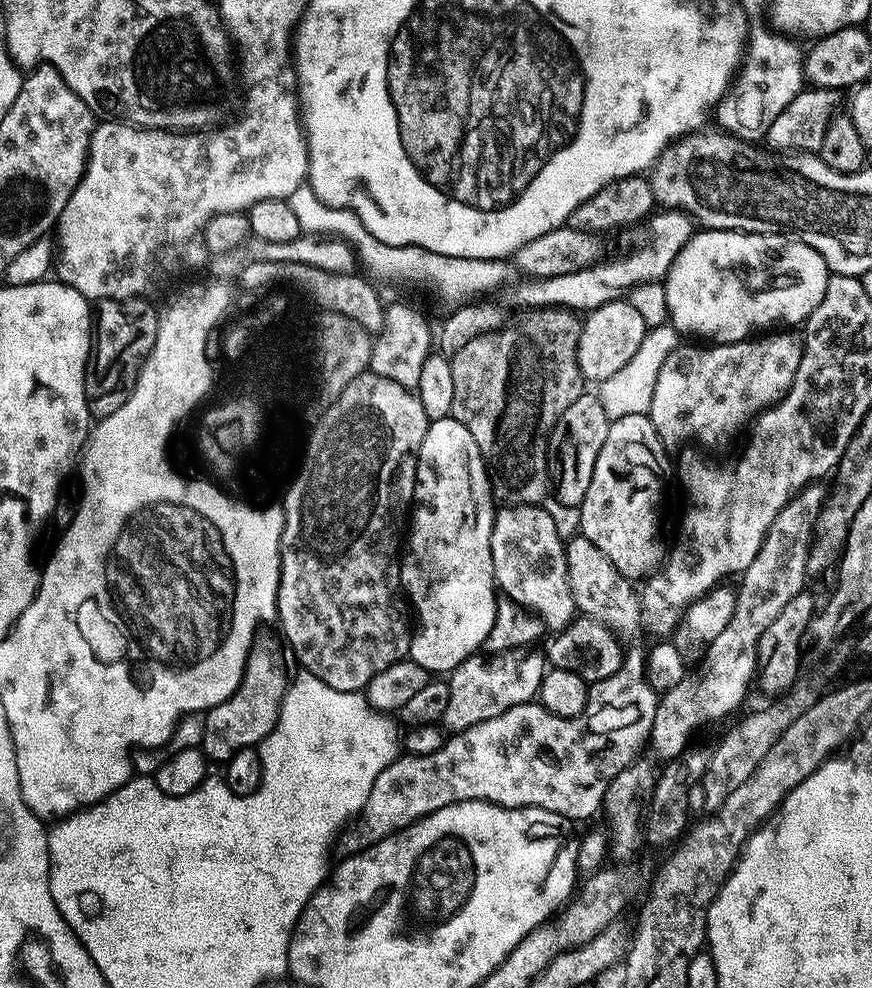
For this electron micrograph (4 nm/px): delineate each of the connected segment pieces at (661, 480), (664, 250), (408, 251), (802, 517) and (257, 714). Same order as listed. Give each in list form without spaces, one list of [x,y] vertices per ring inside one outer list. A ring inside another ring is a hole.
[[[630,414],[629,416],[617,416],[608,425],[608,433],[604,440],[599,441],[598,447],[600,447],[600,453],[597,451],[594,456],[594,463],[590,475],[587,477],[588,489],[583,489],[582,499],[580,504],[580,528],[579,531],[588,540],[593,540],[595,544],[600,547],[601,550],[608,554],[611,560],[615,561],[618,569],[623,572],[624,575],[630,578],[647,578],[656,571],[657,568],[663,565],[666,559],[666,548],[664,552],[664,515],[668,512],[668,495],[672,492],[672,480],[674,484],[674,460],[668,457],[669,449],[666,447],[663,440],[661,440],[658,430],[652,425],[651,415],[636,415]]]
[[[667,209],[662,210],[664,212],[658,214],[655,213],[650,219],[650,242],[644,246],[640,246],[634,249],[629,256],[622,256],[616,258],[612,262],[612,282],[606,278],[605,274],[601,270],[601,265],[595,264],[590,267],[580,268],[574,274],[556,275],[554,278],[542,279],[540,277],[526,278],[522,280],[518,286],[507,289],[509,300],[522,306],[521,308],[526,310],[535,310],[543,307],[565,307],[569,310],[581,310],[589,312],[597,309],[598,306],[604,305],[608,301],[619,299],[623,292],[620,287],[626,290],[630,290],[639,284],[655,283],[664,279],[668,275],[669,269],[672,268],[673,260],[676,259],[679,252],[685,244],[691,239],[692,235],[696,232],[696,226],[693,226],[691,220],[686,216],[688,215],[681,209]]]
[[[307,182],[301,184],[298,190],[294,190],[294,194],[288,196],[287,202],[298,218],[301,233],[345,240],[355,249],[359,265],[365,268],[363,271],[377,281],[405,280],[408,284],[425,284],[426,287],[433,288],[444,300],[464,302],[475,297],[472,295],[478,292],[488,292],[499,284],[507,285],[507,280],[511,278],[512,272],[514,273],[513,265],[507,259],[450,258],[446,254],[434,254],[418,246],[390,246],[386,242],[378,242],[378,238],[374,238],[374,234],[370,234],[370,230],[362,226],[358,214],[354,214],[351,208],[336,208],[322,202]]]
[[[810,486],[793,496],[771,524],[771,531],[750,564],[752,576],[742,576],[732,620],[728,628],[722,630],[722,634],[718,634],[718,638],[714,638],[714,642],[704,651],[696,676],[689,675],[659,697],[650,731],[650,745],[658,755],[676,756],[680,751],[683,753],[688,735],[703,720],[726,716],[743,702],[748,683],[751,680],[753,683],[758,672],[757,644],[762,634],[790,599],[807,587],[810,549],[816,525],[826,504],[826,498],[818,488]]]
[[[264,634],[257,635],[252,641],[252,649],[248,651],[242,682],[224,702],[208,709],[203,717],[204,733],[199,747],[209,761],[227,762],[238,749],[259,745],[260,741],[271,734],[280,713],[284,691],[290,683],[290,672],[284,669],[285,649],[281,641],[277,640]]]

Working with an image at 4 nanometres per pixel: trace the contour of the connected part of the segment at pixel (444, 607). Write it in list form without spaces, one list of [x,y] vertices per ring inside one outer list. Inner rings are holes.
[[[452,415],[438,418],[431,421],[426,430],[426,438],[422,438],[420,453],[416,459],[416,494],[414,503],[410,509],[410,532],[412,528],[412,556],[403,561],[400,573],[401,585],[406,589],[407,599],[410,601],[410,608],[416,611],[414,631],[410,636],[412,649],[406,652],[407,659],[418,662],[430,674],[450,674],[469,656],[481,651],[484,640],[490,634],[490,630],[496,621],[496,605],[498,603],[498,585],[496,576],[492,572],[492,527],[496,521],[497,509],[492,508],[492,484],[488,481],[490,469],[484,459],[484,455],[478,450],[478,442],[474,442],[474,434],[462,426]]]

